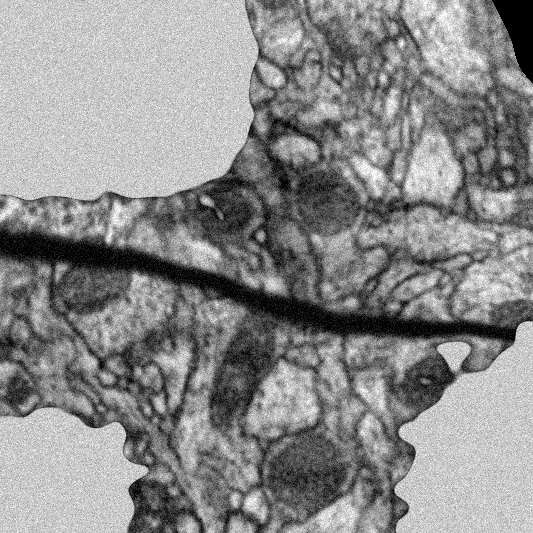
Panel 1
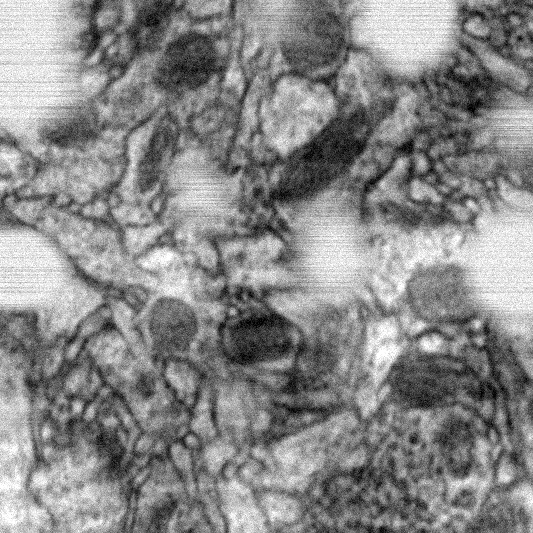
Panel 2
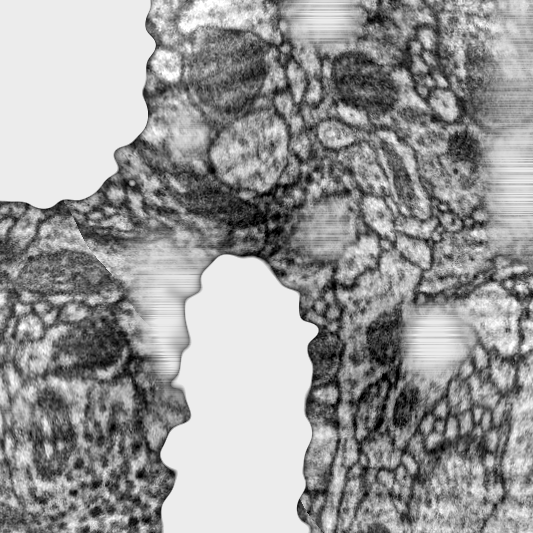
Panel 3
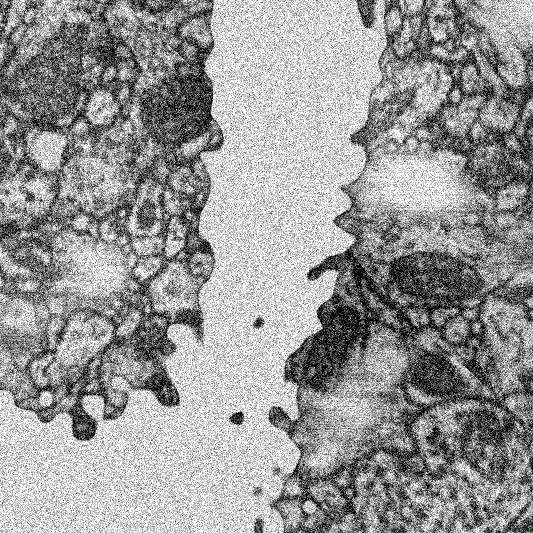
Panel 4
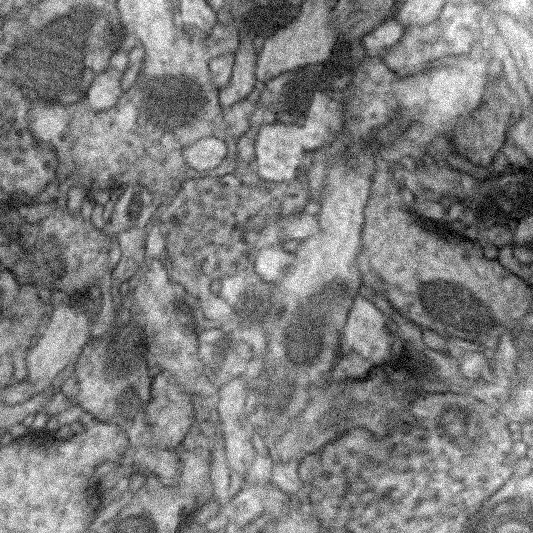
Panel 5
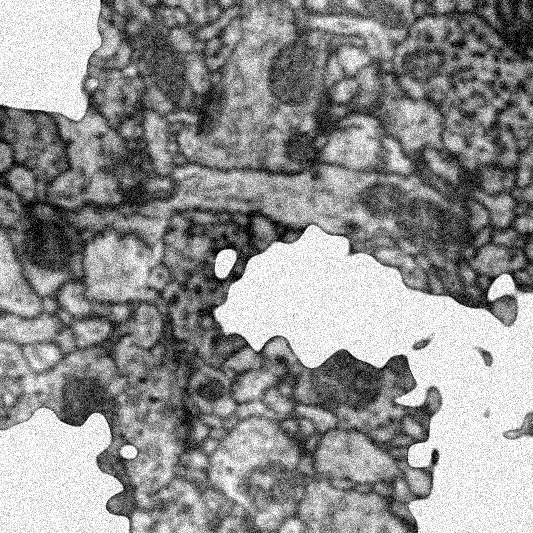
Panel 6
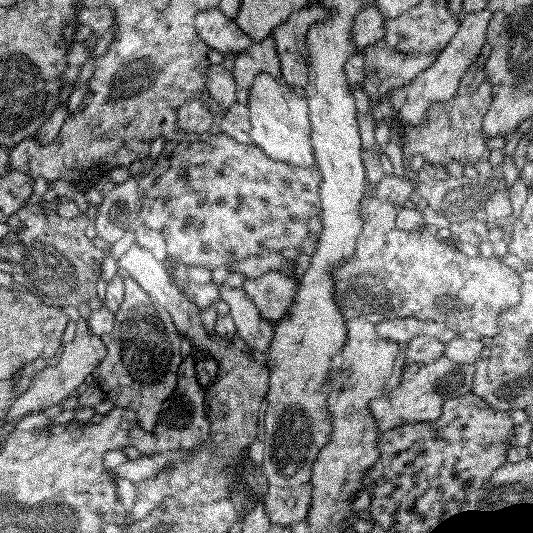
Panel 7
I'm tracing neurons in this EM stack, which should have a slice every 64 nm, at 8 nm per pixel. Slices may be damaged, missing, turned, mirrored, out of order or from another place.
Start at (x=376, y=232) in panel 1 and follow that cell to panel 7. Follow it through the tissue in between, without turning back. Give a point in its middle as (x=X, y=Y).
(x=59, y=268)

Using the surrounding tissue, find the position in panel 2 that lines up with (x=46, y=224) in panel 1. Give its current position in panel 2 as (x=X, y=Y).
(x=433, y=450)

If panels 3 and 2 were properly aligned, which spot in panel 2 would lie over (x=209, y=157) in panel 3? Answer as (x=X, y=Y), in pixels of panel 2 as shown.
(x=333, y=102)

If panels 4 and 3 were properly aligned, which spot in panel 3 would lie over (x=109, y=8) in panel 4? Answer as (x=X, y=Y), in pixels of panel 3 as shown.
(x=435, y=12)

